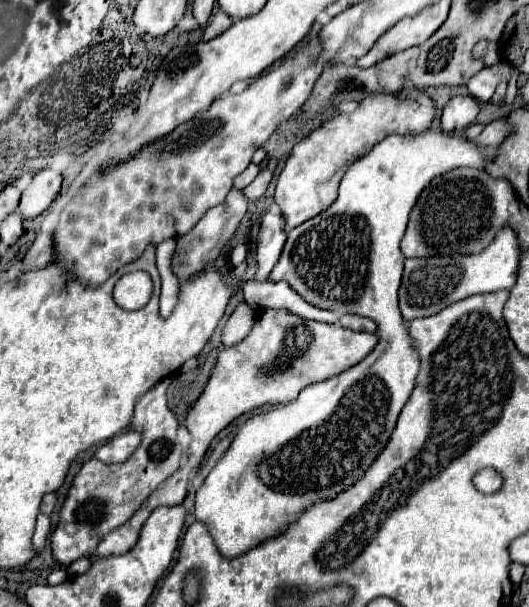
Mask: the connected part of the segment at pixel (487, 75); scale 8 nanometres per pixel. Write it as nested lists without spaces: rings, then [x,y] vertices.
[[[502,62],[502,64],[494,64],[494,66],[482,68],[478,74],[474,74],[474,76],[470,78],[470,82],[468,82],[466,86],[468,86],[470,96],[488,102],[488,100],[494,96],[496,86],[498,86],[500,82],[508,82],[510,76],[512,76],[510,64],[504,64],[504,62]]]

